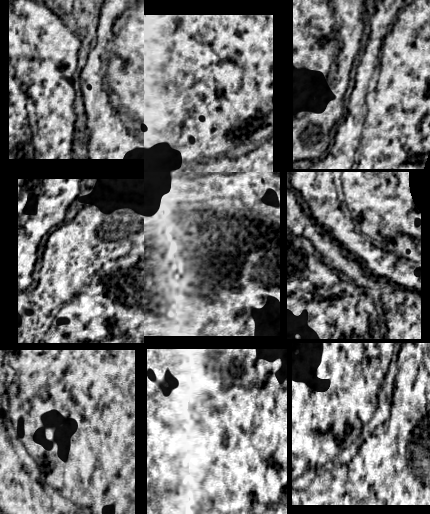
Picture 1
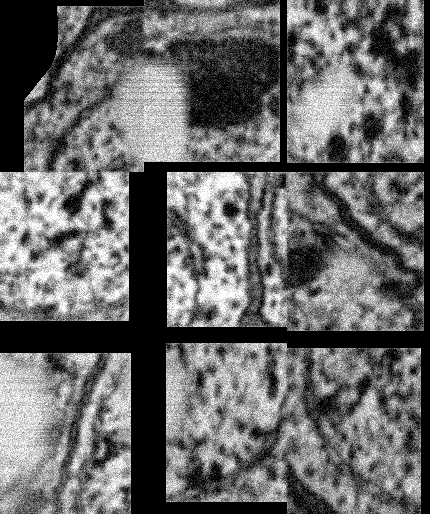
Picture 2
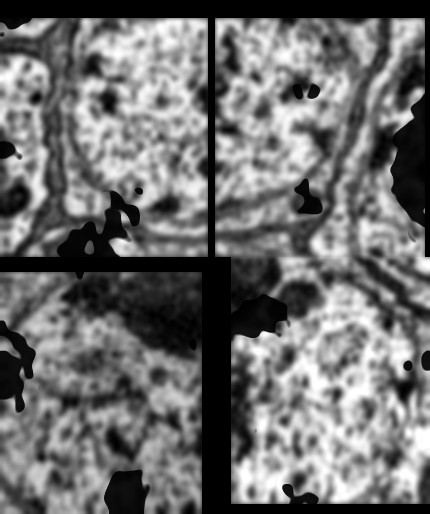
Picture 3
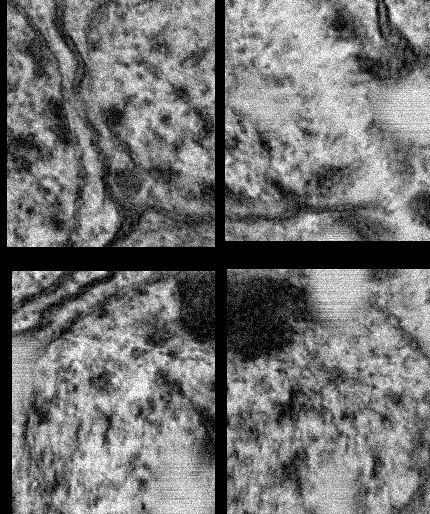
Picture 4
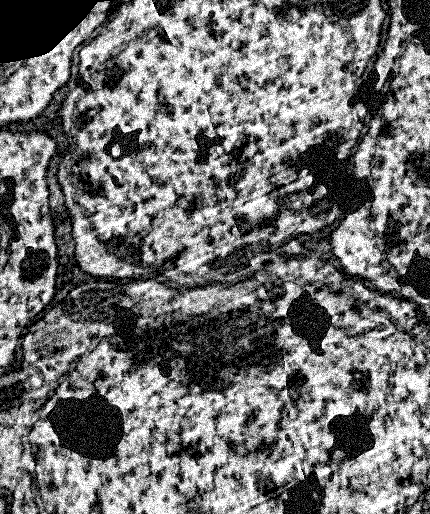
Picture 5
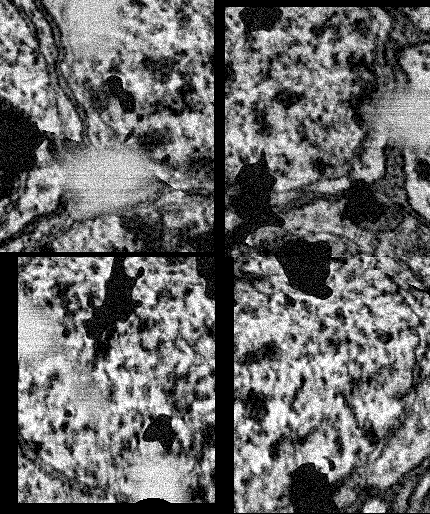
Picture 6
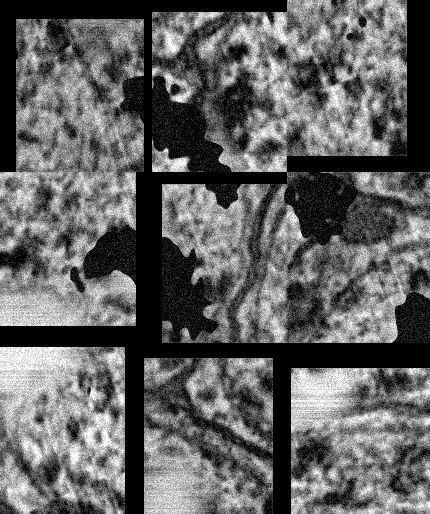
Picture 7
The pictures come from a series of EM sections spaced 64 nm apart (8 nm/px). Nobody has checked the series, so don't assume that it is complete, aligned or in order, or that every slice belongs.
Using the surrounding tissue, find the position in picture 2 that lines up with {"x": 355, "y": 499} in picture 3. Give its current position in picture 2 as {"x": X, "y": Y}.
{"x": 247, "y": 467}

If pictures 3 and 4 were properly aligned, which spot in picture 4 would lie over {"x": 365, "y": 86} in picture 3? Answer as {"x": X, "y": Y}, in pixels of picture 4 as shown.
{"x": 78, "y": 57}

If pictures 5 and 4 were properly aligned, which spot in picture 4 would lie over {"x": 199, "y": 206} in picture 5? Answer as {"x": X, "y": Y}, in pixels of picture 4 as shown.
{"x": 258, "y": 142}

